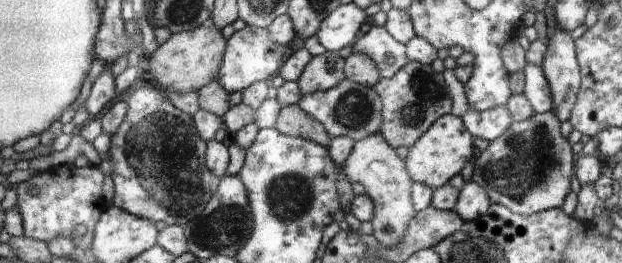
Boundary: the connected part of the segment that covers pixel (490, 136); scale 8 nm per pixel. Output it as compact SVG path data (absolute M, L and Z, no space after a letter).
M505 106L484 111L469 107L460 119L464 120L466 127L475 138L479 137L491 142L510 130L513 124L511 117Z

